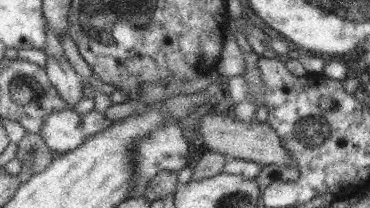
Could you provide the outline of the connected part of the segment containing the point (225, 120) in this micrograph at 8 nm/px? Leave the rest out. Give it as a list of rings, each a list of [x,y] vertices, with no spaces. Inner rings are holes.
[[[205,113],[197,121],[198,127],[195,130],[201,135],[202,143],[210,151],[223,153],[227,158],[244,159],[263,165],[295,165],[293,158],[289,157],[287,150],[281,146],[281,139],[275,130],[265,121],[259,122],[256,119],[246,122],[243,120],[231,119],[220,114]]]

